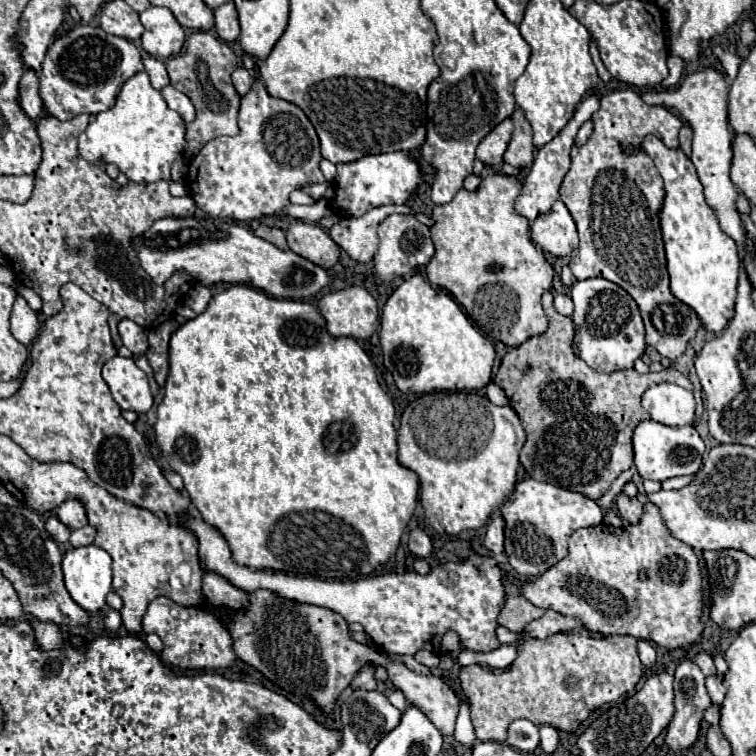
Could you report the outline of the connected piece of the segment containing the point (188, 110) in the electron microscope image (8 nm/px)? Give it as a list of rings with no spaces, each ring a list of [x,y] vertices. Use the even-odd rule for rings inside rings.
[[[172,85],[164,87],[160,93],[162,93],[162,97],[166,99],[168,107],[174,109],[176,113],[180,113],[180,117],[182,117],[186,123],[192,123],[192,121],[194,121],[194,115],[196,115],[194,105],[190,103],[190,99],[188,99],[184,93],[180,93],[178,89],[174,89]]]

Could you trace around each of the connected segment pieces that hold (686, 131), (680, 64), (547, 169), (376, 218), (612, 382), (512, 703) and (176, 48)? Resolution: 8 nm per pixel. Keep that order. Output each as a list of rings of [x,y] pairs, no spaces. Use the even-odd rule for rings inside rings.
[[[684,123],[682,125],[682,129],[680,129],[680,147],[684,149],[684,153],[688,153],[690,155],[690,143],[692,143],[692,127],[688,125],[688,123]]]
[[[672,55],[672,61],[668,61],[670,75],[662,81],[662,85],[664,85],[664,87],[672,87],[672,85],[676,85],[676,83],[680,81],[680,77],[682,77],[684,67],[686,67],[686,61],[680,59],[680,57],[676,57],[676,55]]]
[[[588,95],[588,97],[582,101],[582,105],[578,107],[578,111],[574,113],[574,117],[570,119],[570,123],[568,123],[548,145],[540,147],[540,151],[538,151],[538,155],[536,155],[536,159],[534,159],[532,169],[530,169],[528,175],[524,177],[522,191],[520,191],[520,195],[518,195],[516,203],[514,203],[514,209],[518,211],[518,215],[526,217],[528,221],[534,221],[538,215],[550,211],[550,207],[556,203],[560,183],[562,183],[564,175],[566,175],[568,169],[570,169],[570,149],[572,149],[572,145],[574,145],[572,133],[576,135],[576,131],[580,129],[580,125],[582,125],[584,121],[588,121],[588,119],[594,115],[594,111],[598,111],[598,103],[600,103],[598,95]]]
[[[388,205],[388,207],[376,207],[368,211],[366,215],[354,219],[354,217],[344,217],[338,223],[332,225],[330,237],[354,259],[354,261],[370,261],[378,249],[379,239],[377,234],[378,223],[390,215],[390,213],[399,213],[414,215],[418,217],[420,223],[431,227],[434,221],[426,217],[424,213],[414,211],[408,205]]]
[[[544,293],[541,299],[550,321],[548,329],[508,351],[494,383],[504,389],[510,407],[518,413],[524,425],[526,443],[520,451],[520,463],[526,473],[532,479],[584,493],[590,499],[600,499],[620,473],[632,465],[634,427],[650,419],[648,413],[642,413],[642,393],[658,381],[674,381],[692,389],[696,409],[702,407],[703,413],[701,391],[696,390],[692,381],[674,367],[644,375],[636,369],[614,371],[610,375],[594,371],[578,359],[574,349],[574,321],[554,311],[552,297],[552,293]]]
[[[556,633],[546,639],[524,639],[516,643],[518,655],[506,667],[504,673],[492,673],[484,669],[480,663],[466,665],[460,669],[460,685],[462,693],[470,701],[470,717],[480,741],[504,741],[506,729],[514,719],[530,719],[532,723],[550,723],[562,731],[576,731],[580,725],[580,717],[586,719],[588,713],[596,707],[602,707],[610,701],[616,701],[622,695],[634,695],[636,685],[642,679],[642,663],[636,653],[636,637],[632,635],[616,635],[616,637],[594,637],[580,633]],[[568,675],[580,677],[580,685],[572,691],[562,685]]]
[[[148,7],[146,11],[140,13],[140,21],[146,29],[142,35],[142,47],[152,57],[166,59],[180,53],[186,35],[170,9]]]

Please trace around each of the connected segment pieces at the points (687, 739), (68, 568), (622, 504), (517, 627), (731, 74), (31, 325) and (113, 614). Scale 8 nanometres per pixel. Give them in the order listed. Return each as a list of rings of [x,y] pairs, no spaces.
[[[682,661],[674,673],[676,715],[668,725],[666,741],[674,753],[682,753],[694,745],[704,709],[710,697],[704,687],[704,675],[694,661]]]
[[[94,543],[86,545],[86,547],[72,547],[70,545],[64,551],[62,571],[64,571],[66,589],[72,595],[72,599],[88,613],[94,613],[106,605],[106,595],[112,591],[112,567],[110,567],[110,563],[112,563],[110,555]]]
[[[620,493],[616,497],[616,507],[618,507],[618,513],[624,521],[638,523],[640,513],[642,513],[642,503],[636,497],[626,497],[624,493]]]
[[[508,587],[508,595],[506,595],[506,607],[502,609],[502,615],[498,615],[498,623],[502,627],[506,627],[512,633],[520,633],[524,629],[526,623],[530,623],[532,619],[540,617],[544,613],[544,609],[530,605],[522,593],[518,591],[518,587]]]
[[[712,45],[712,51],[714,55],[719,57],[719,62],[725,74],[731,80],[734,80],[738,74],[742,59],[735,53],[724,51],[718,45]]]
[[[18,295],[14,309],[12,309],[12,317],[10,317],[10,331],[12,331],[14,339],[20,341],[22,345],[30,345],[34,341],[34,337],[38,335],[38,329],[40,329],[38,315]]]
[[[110,609],[104,618],[105,626],[108,630],[115,633],[122,626],[122,620],[120,612],[114,609]]]

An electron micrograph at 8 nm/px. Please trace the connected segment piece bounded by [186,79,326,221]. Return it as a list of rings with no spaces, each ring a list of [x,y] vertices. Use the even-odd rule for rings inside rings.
[[[262,79],[240,101],[240,133],[236,137],[218,137],[188,165],[188,189],[196,205],[218,219],[252,221],[262,215],[284,215],[290,191],[306,183],[326,183],[318,163],[318,135],[300,107],[272,97]]]

